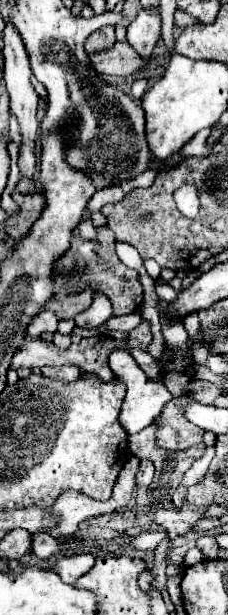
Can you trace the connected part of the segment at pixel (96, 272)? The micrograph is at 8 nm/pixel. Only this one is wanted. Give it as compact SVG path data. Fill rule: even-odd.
M107 225L97 229L97 237L93 241L73 237L71 247L55 261L53 297L47 301L47 305L43 305L43 311L53 311L57 319L73 319L91 305L97 291L101 291L111 301L113 315L133 313L143 303L143 287L139 281L139 273L119 261L115 253L115 237Z

